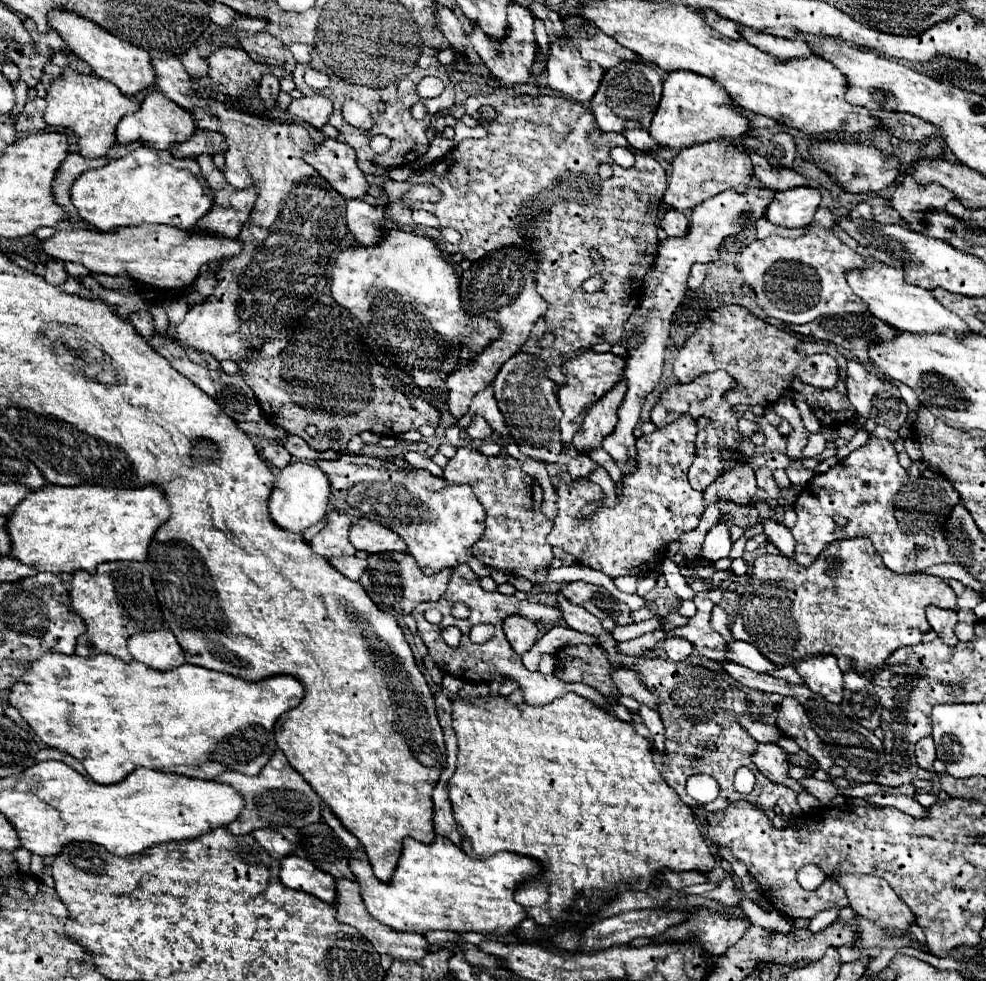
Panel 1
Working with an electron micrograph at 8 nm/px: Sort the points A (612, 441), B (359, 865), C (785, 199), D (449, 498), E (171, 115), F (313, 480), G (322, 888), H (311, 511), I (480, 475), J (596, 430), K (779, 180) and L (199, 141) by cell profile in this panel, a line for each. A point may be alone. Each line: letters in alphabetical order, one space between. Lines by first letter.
A
B
C
D
E
F H
G
I
J
K
L

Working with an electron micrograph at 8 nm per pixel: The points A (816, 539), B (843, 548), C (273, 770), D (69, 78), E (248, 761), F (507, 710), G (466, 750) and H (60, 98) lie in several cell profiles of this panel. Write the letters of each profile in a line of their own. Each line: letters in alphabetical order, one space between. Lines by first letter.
A
B
C
D H
E
F G

